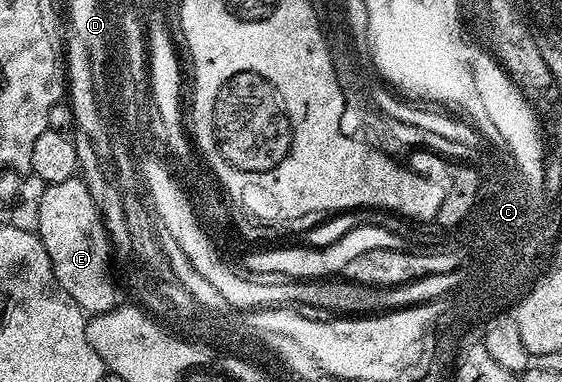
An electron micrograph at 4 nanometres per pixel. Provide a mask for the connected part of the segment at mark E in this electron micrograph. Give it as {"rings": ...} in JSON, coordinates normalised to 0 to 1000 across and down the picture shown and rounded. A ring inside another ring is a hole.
{"rings":[[[128,466],[116,476],[82,484],[75,495],[77,505],[68,505],[69,558],[66,581],[69,584],[68,623],[80,644],[87,665],[87,686],[94,696],[94,717],[101,738],[137,791],[146,801],[149,819],[174,822],[198,806],[198,746],[189,725],[189,639],[183,628],[183,605],[176,594],[176,573],[183,558],[178,555],[165,524],[165,510],[158,503],[158,487],[148,466]]]}

